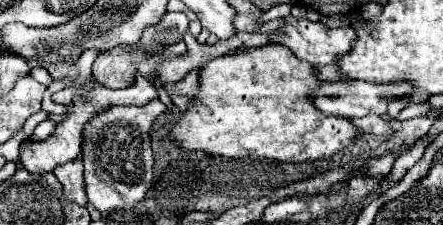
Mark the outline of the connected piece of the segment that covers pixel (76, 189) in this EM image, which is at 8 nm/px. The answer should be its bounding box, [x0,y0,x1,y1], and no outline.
[54,158,88,206]

